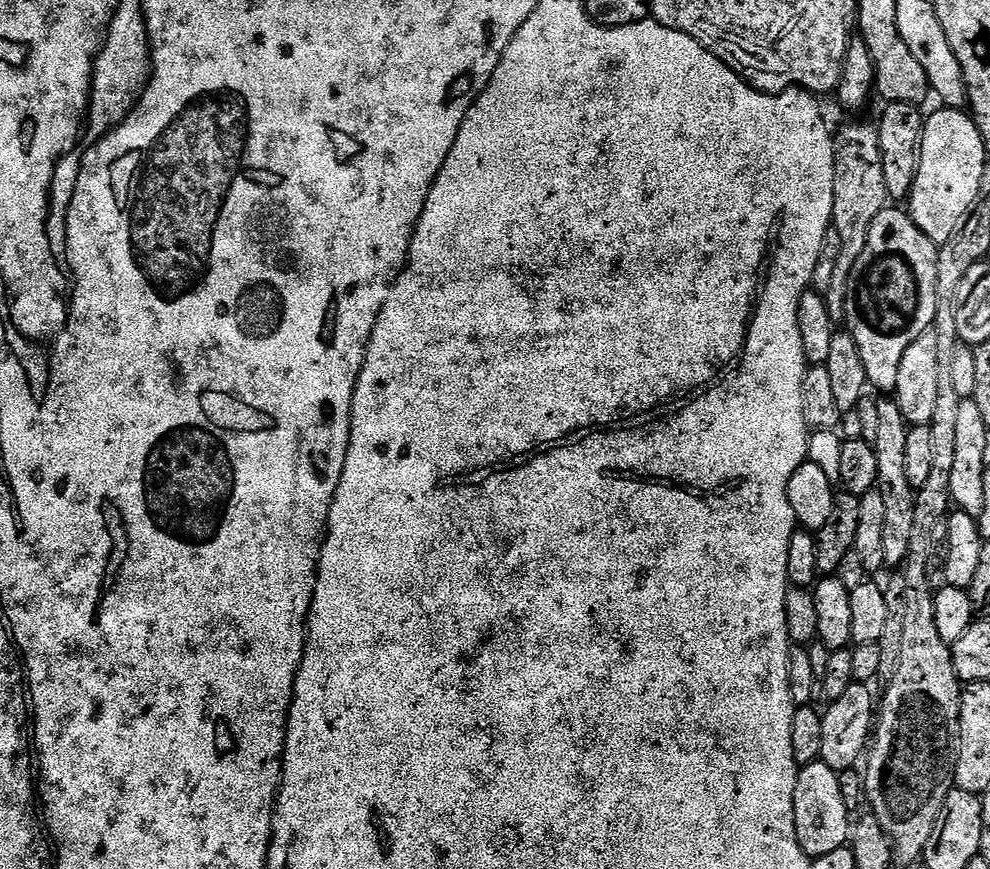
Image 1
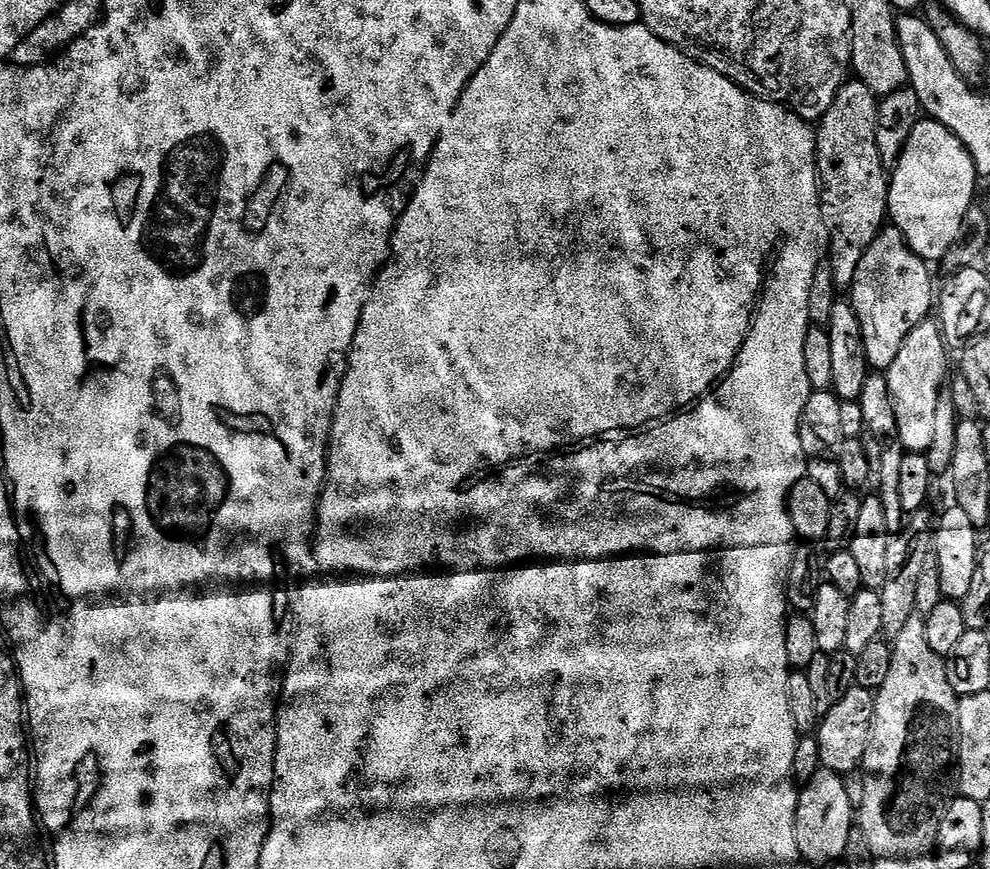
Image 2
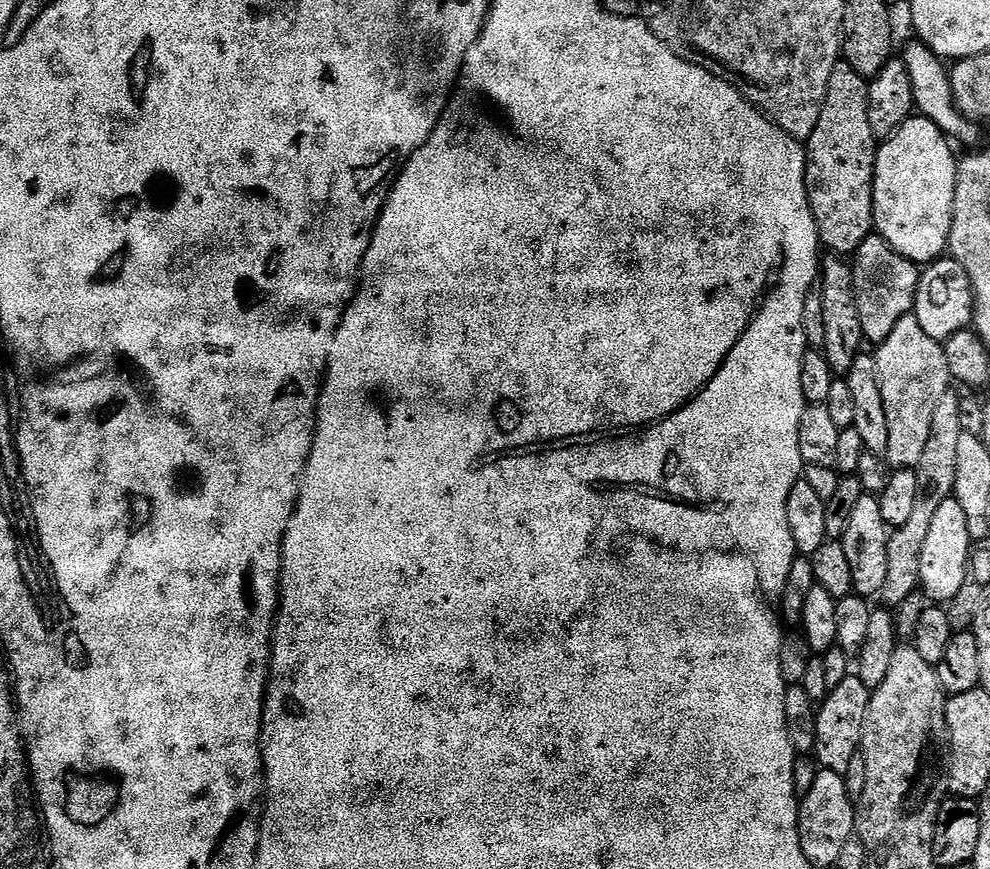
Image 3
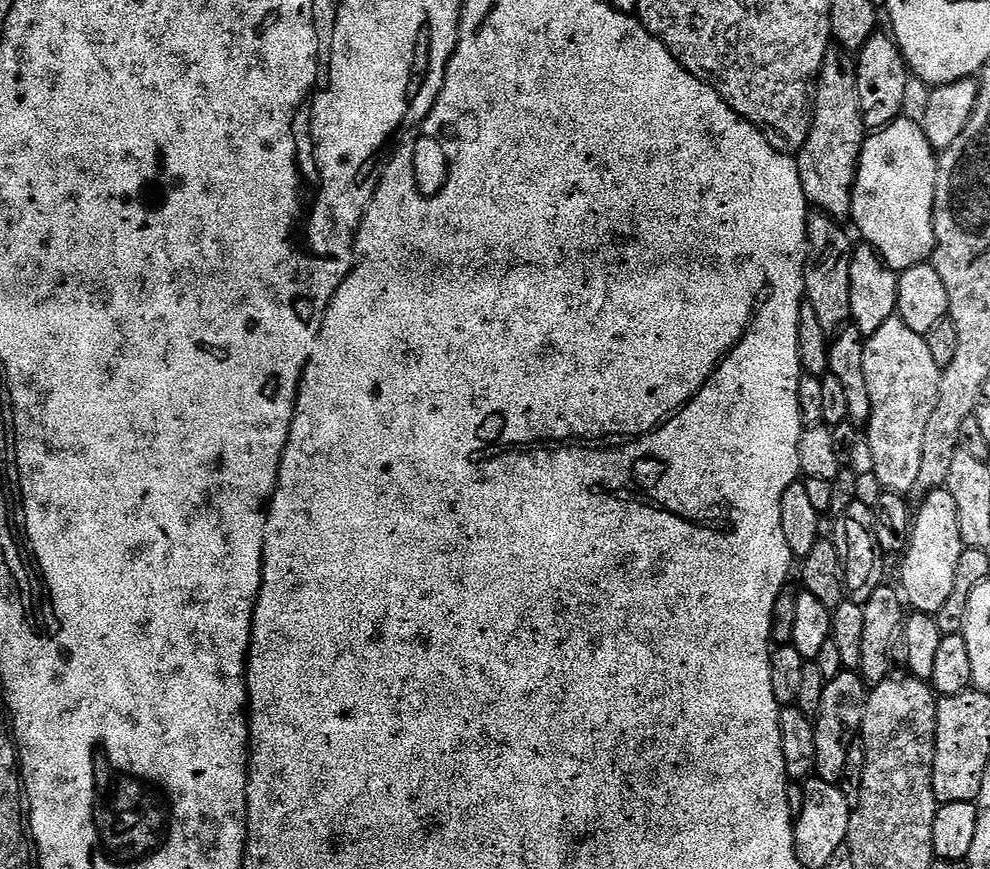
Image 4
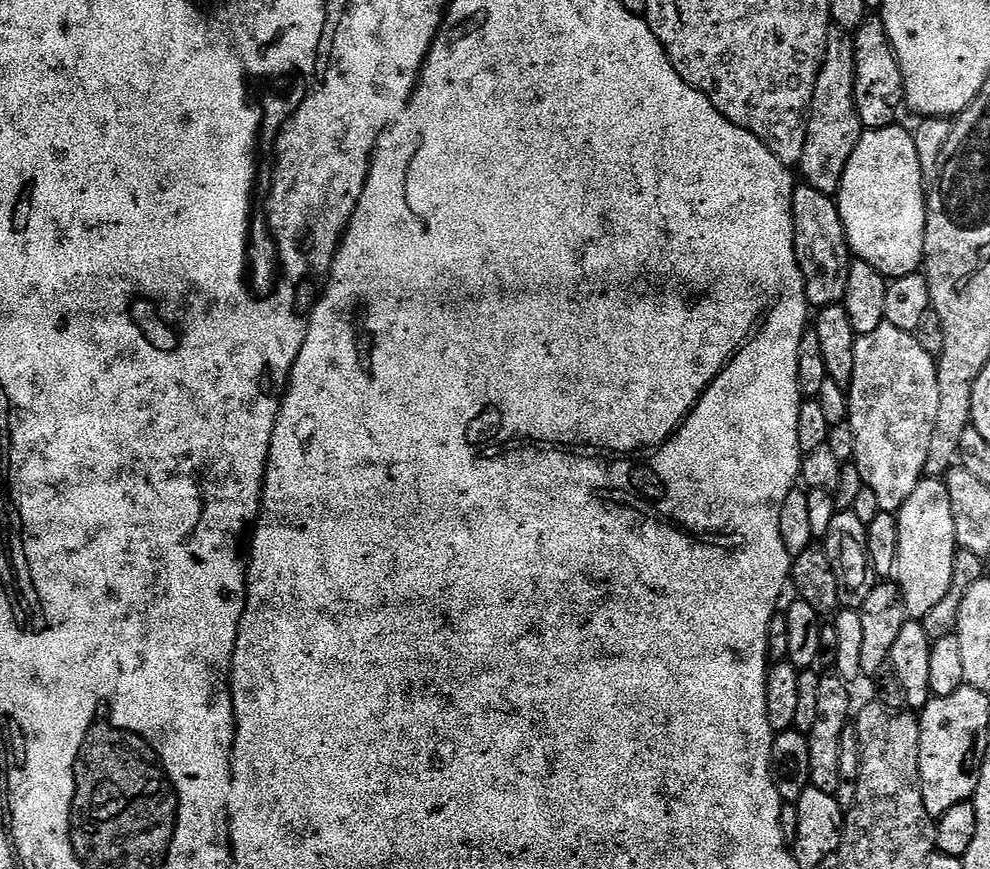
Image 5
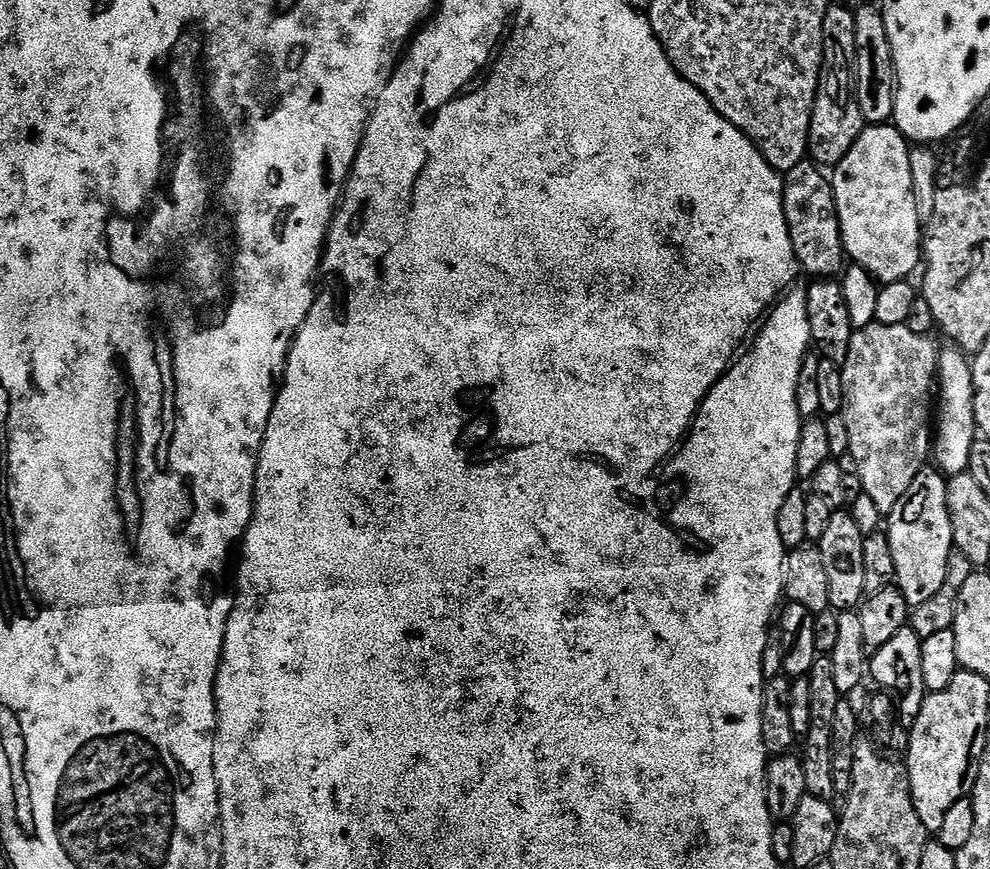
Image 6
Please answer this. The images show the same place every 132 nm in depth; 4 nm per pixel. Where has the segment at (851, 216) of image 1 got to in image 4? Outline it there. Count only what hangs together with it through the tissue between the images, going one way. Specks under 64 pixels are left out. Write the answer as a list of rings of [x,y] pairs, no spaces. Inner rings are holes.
[[[829,47],[816,82],[810,134],[794,156],[798,178],[802,178],[802,190],[813,209],[826,212],[841,222],[851,217],[852,191],[865,139],[866,129],[858,106],[856,56],[845,48]]]

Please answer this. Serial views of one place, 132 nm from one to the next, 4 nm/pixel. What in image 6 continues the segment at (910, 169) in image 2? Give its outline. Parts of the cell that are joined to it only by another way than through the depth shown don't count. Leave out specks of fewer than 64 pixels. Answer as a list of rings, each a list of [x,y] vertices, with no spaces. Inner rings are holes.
[[[891,123],[874,124],[865,127],[860,133],[860,137],[854,142],[854,146],[850,146],[850,154],[846,154],[846,158],[842,158],[842,162],[837,164],[834,171],[831,173],[832,193],[835,194],[836,209],[839,214],[839,226],[842,230],[843,244],[845,255],[857,266],[867,270],[877,283],[893,284],[896,281],[909,279],[911,272],[921,267],[922,264],[922,221],[917,212],[917,202],[914,201],[914,187],[911,181],[910,172],[910,144],[905,140],[904,135],[895,128]]]

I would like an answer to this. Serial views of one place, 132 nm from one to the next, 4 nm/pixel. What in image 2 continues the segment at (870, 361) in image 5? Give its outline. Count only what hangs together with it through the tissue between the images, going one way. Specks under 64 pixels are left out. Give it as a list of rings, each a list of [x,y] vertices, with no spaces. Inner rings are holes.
[[[929,318],[910,330],[906,342],[902,342],[902,350],[898,350],[898,358],[894,358],[892,365],[886,369],[890,398],[894,402],[894,418],[898,422],[896,437],[902,442],[905,452],[927,453],[934,442],[938,396],[949,375],[948,351],[950,348],[939,323]]]

